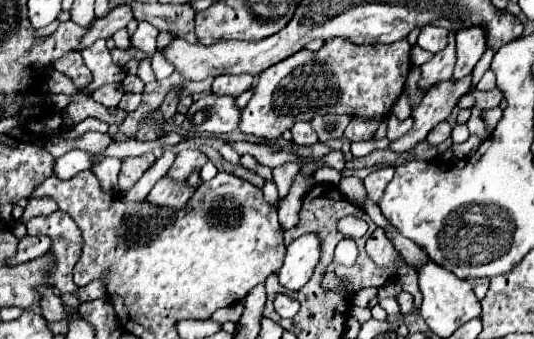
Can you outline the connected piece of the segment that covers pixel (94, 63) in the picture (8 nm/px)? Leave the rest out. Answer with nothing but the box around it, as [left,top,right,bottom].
[82,40,124,94]

